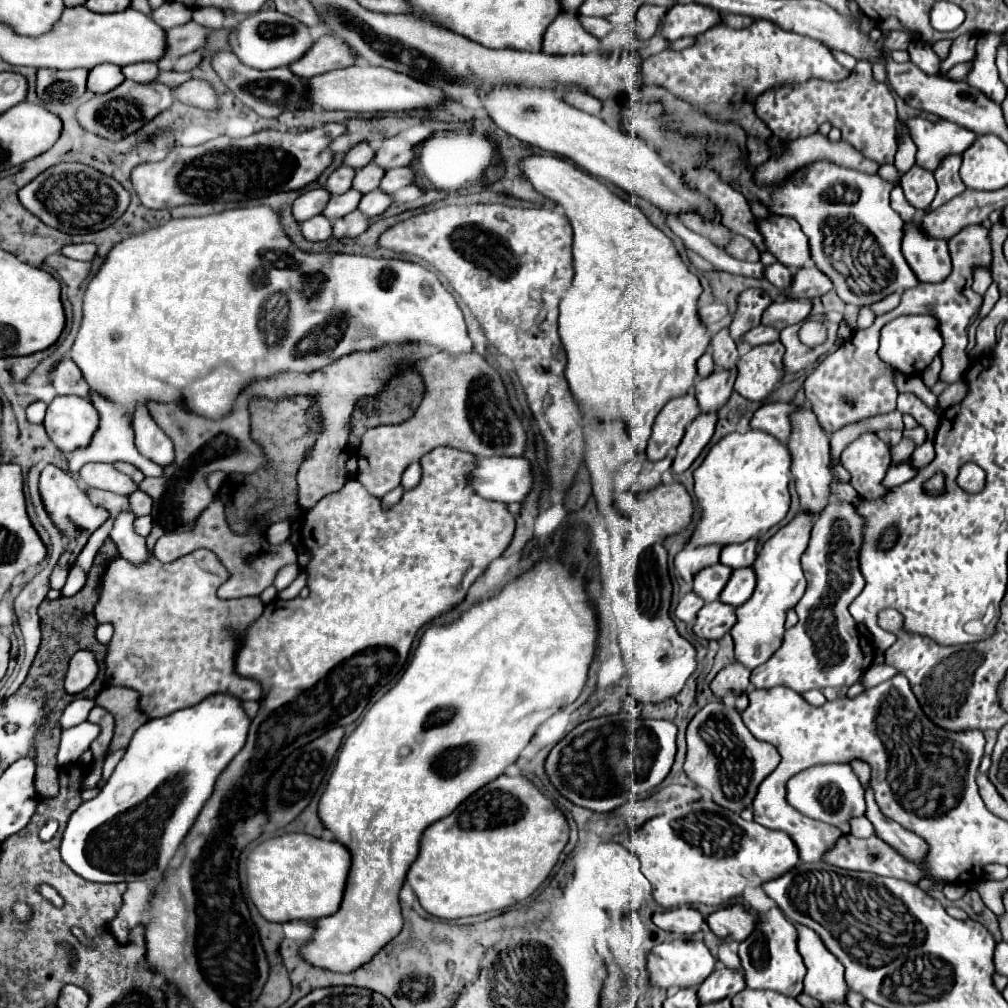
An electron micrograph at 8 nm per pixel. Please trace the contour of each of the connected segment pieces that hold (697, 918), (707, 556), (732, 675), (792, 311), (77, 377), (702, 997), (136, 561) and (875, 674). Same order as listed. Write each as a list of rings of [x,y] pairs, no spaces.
[[[678,907],[678,909],[668,909],[652,915],[652,921],[670,933],[684,933],[684,935],[694,935],[700,931],[704,917],[700,911],[694,907]]]
[[[706,545],[706,547],[686,547],[682,549],[676,559],[674,559],[674,567],[678,571],[678,575],[690,583],[694,579],[694,575],[710,565],[718,563],[720,557],[720,549],[718,545]]]
[[[738,661],[722,667],[710,683],[710,689],[714,691],[716,697],[724,697],[728,693],[738,695],[744,693],[748,687],[750,687],[750,669],[746,669]]]
[[[786,299],[786,301],[772,301],[766,313],[762,315],[762,325],[770,325],[774,329],[784,329],[786,325],[802,323],[812,311],[812,301],[800,299]]]
[[[70,357],[60,361],[58,367],[54,369],[52,385],[54,385],[58,395],[82,395],[82,397],[88,397],[88,393],[90,393],[88,383],[84,381],[80,369],[76,367],[76,363]]]
[[[722,969],[714,971],[700,987],[698,987],[698,1001],[700,1005],[716,1003],[726,997],[734,997],[746,987],[744,975],[734,969]]]
[[[122,513],[122,515],[116,519],[110,537],[112,537],[112,541],[116,543],[118,555],[120,555],[122,559],[126,559],[126,561],[132,563],[132,565],[142,565],[142,563],[148,561],[150,551],[148,551],[148,547],[146,547],[146,539],[134,533],[132,521],[134,521],[134,515]]]
[[[872,663],[868,667],[868,671],[864,673],[864,677],[862,677],[862,683],[864,683],[866,689],[870,689],[870,687],[876,687],[878,683],[882,683],[882,681],[888,681],[896,673],[898,671],[894,667],[890,667],[890,665],[886,665],[886,663]]]

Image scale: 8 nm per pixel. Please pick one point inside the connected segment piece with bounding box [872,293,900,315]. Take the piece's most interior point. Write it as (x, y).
(890, 302)

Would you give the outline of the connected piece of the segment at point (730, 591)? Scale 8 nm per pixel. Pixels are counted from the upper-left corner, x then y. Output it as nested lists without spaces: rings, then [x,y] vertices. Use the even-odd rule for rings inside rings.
[[[750,567],[732,571],[730,581],[726,583],[726,587],[720,593],[720,601],[728,603],[732,607],[740,607],[752,595],[754,583],[756,583],[756,577],[754,577],[754,571]]]

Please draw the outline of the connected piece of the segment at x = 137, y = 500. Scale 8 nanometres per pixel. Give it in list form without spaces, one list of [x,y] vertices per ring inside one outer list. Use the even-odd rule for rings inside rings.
[[[136,489],[128,499],[130,499],[130,503],[132,503],[132,511],[134,511],[136,517],[151,514],[154,501],[150,499],[150,495],[144,493],[142,489]]]

